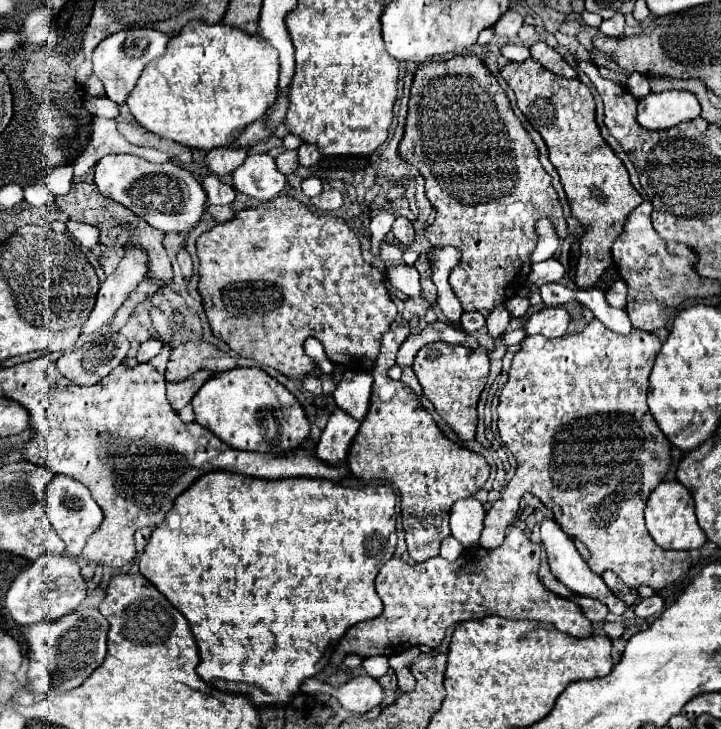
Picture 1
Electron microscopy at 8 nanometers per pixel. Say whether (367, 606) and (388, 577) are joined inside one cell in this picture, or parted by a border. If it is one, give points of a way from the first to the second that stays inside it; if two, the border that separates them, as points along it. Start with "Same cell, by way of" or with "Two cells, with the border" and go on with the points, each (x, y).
Two cells, with the border (334, 650), (351, 626), (371, 618), (376, 618), (382, 614), (382, 600), (379, 598), (379, 595), (376, 595), (375, 580), (380, 567), (395, 556)

